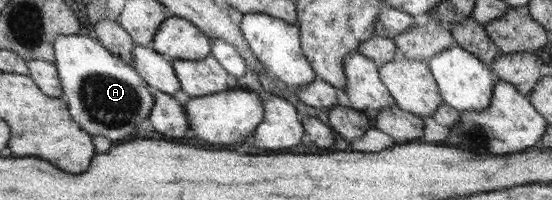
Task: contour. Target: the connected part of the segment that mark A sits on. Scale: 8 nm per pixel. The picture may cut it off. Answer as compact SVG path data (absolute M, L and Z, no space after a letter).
M79 34L57 36L54 49L54 65L44 60L27 62L28 76L33 77L41 91L54 98L62 98L73 119L92 136L106 136L114 144L132 136L134 128L148 118L156 104L156 99L148 92L145 79L94 35L92 38Z

